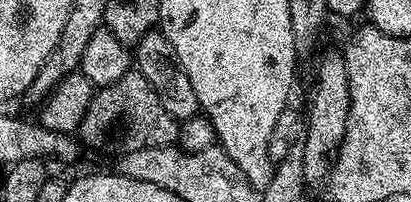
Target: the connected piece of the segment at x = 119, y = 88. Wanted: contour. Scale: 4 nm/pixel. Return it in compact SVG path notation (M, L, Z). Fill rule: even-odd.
M131 71L116 79L116 83L101 86L95 92L92 103L88 103L88 111L84 111L77 136L85 148L87 145L98 153L121 155L148 147L175 144L178 140L178 127L179 122L168 115L168 111L164 111L156 91L152 91L152 83L148 83L144 75Z

